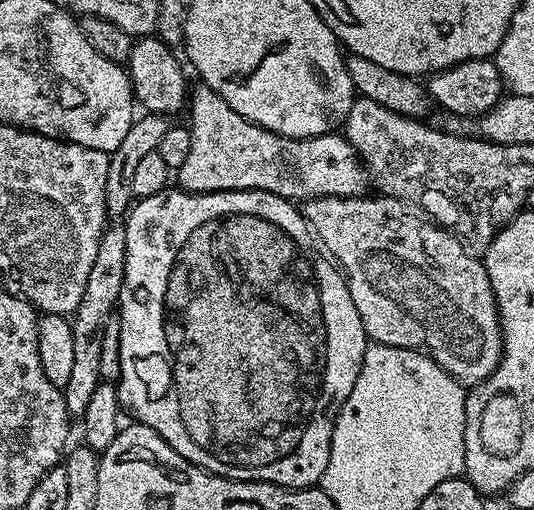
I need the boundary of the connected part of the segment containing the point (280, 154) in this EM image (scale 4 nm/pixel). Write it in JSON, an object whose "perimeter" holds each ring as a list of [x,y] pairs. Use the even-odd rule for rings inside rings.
{"perimeter":[[[202,82],[196,83],[189,92],[189,112],[191,108],[191,121],[189,127],[191,129],[192,144],[189,146],[189,155],[185,157],[185,162],[181,162],[181,166],[177,170],[177,180],[179,176],[178,187],[184,192],[268,192],[269,194],[277,194],[284,196],[285,199],[292,202],[306,202],[316,200],[317,198],[325,198],[326,196],[361,196],[368,191],[369,177],[366,168],[363,167],[362,160],[353,150],[353,146],[348,142],[347,137],[342,134],[328,134],[326,136],[307,136],[304,140],[297,138],[289,138],[282,136],[276,132],[265,130],[260,124],[255,124],[251,120],[246,120],[241,114],[237,114],[237,110],[233,110],[233,106],[229,106],[229,102],[225,102],[225,98],[221,98],[213,91],[208,84]]]}

